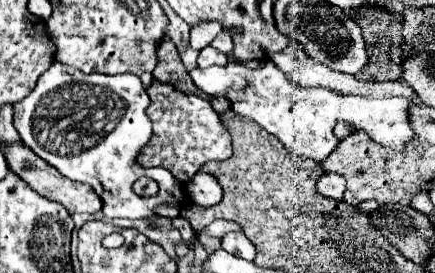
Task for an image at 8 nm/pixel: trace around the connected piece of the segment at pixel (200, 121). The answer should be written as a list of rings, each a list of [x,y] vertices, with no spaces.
[[[153,81],[147,93],[151,103],[145,113],[153,123],[153,137],[139,153],[143,167],[165,167],[185,185],[205,163],[231,157],[231,135],[209,101],[195,93],[183,93],[173,85],[163,85],[161,81]]]

